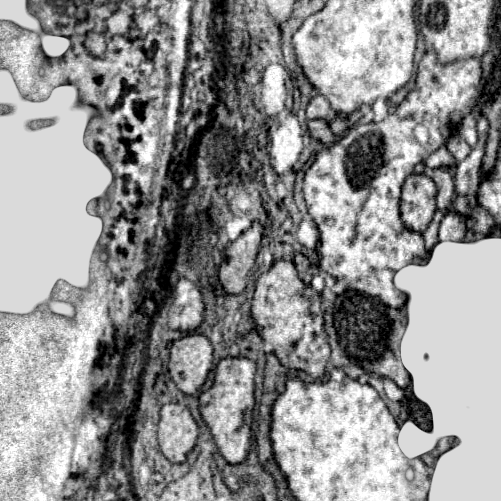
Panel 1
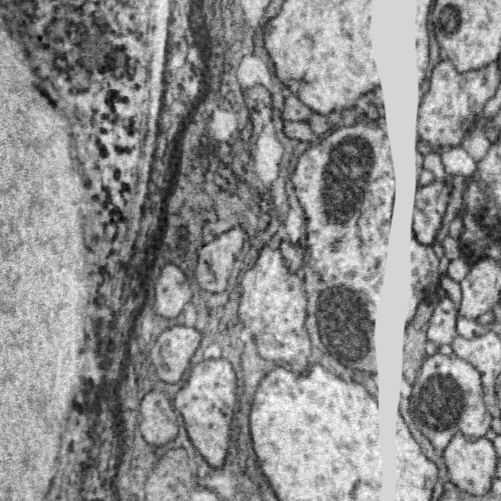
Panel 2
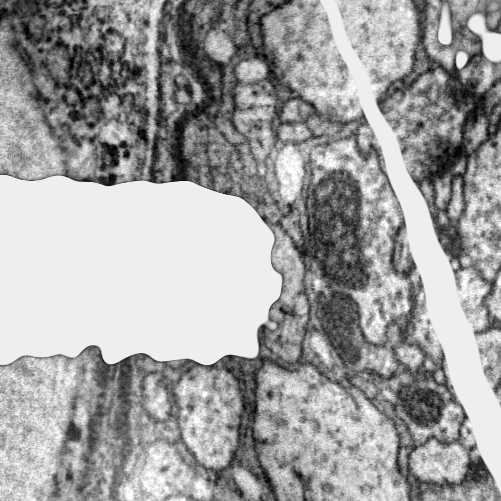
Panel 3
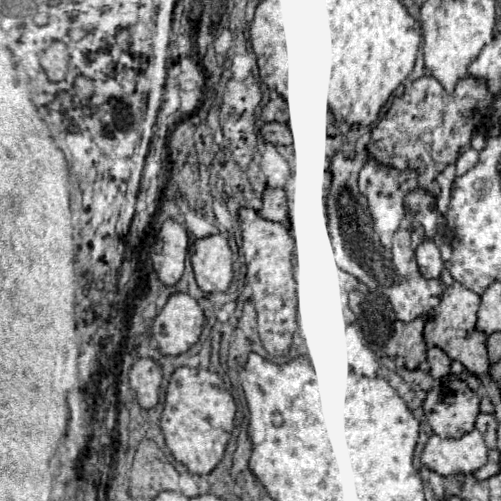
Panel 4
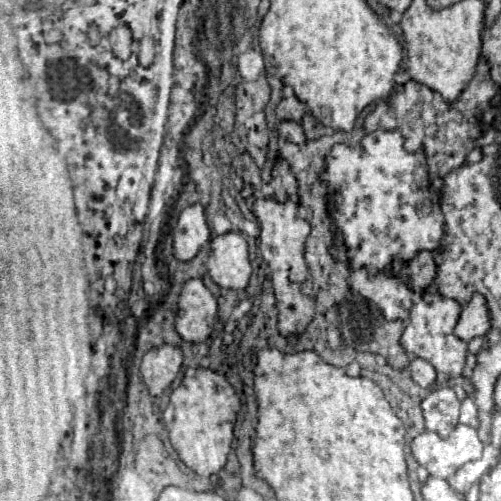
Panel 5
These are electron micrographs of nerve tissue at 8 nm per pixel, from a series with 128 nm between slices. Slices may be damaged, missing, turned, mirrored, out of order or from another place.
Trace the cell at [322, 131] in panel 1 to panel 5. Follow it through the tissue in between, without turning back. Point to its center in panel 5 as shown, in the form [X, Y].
[292, 131]

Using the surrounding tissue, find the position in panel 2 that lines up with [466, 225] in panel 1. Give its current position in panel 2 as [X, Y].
[477, 226]

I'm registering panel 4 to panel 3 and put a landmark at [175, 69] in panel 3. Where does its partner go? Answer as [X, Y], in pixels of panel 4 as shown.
[186, 61]

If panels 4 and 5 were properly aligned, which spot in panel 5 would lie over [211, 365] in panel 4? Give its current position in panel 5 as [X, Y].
[225, 364]

